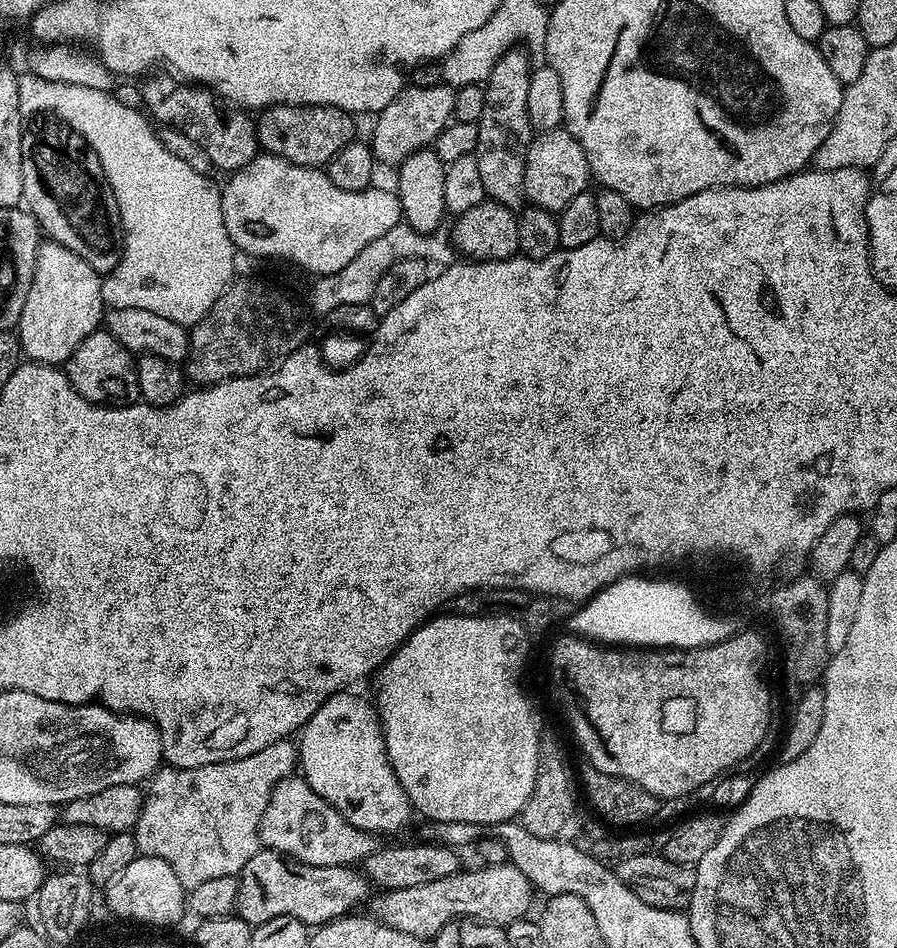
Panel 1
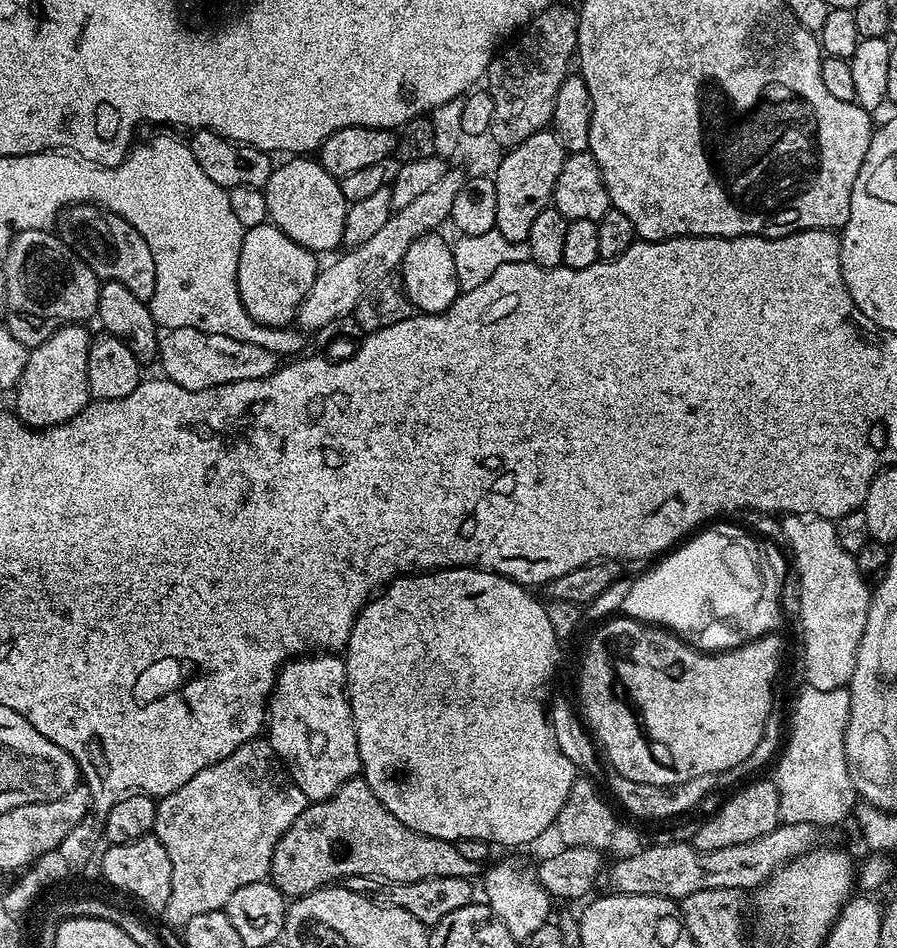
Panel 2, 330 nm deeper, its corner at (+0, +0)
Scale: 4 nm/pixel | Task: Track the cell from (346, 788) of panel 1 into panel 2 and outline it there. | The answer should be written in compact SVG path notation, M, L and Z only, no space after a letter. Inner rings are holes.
M305 654L281 667L266 705L266 739L309 801L330 798L347 780L361 775L356 727L339 655Z

